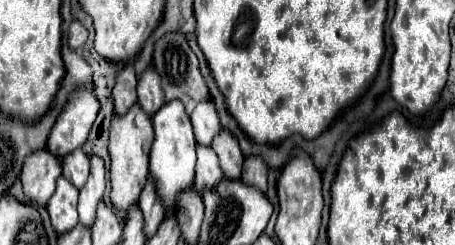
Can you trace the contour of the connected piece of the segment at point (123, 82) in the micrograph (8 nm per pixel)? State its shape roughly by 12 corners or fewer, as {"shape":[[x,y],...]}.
{"shape":[[130,62],[112,90],[116,114],[136,104],[136,74]]}

